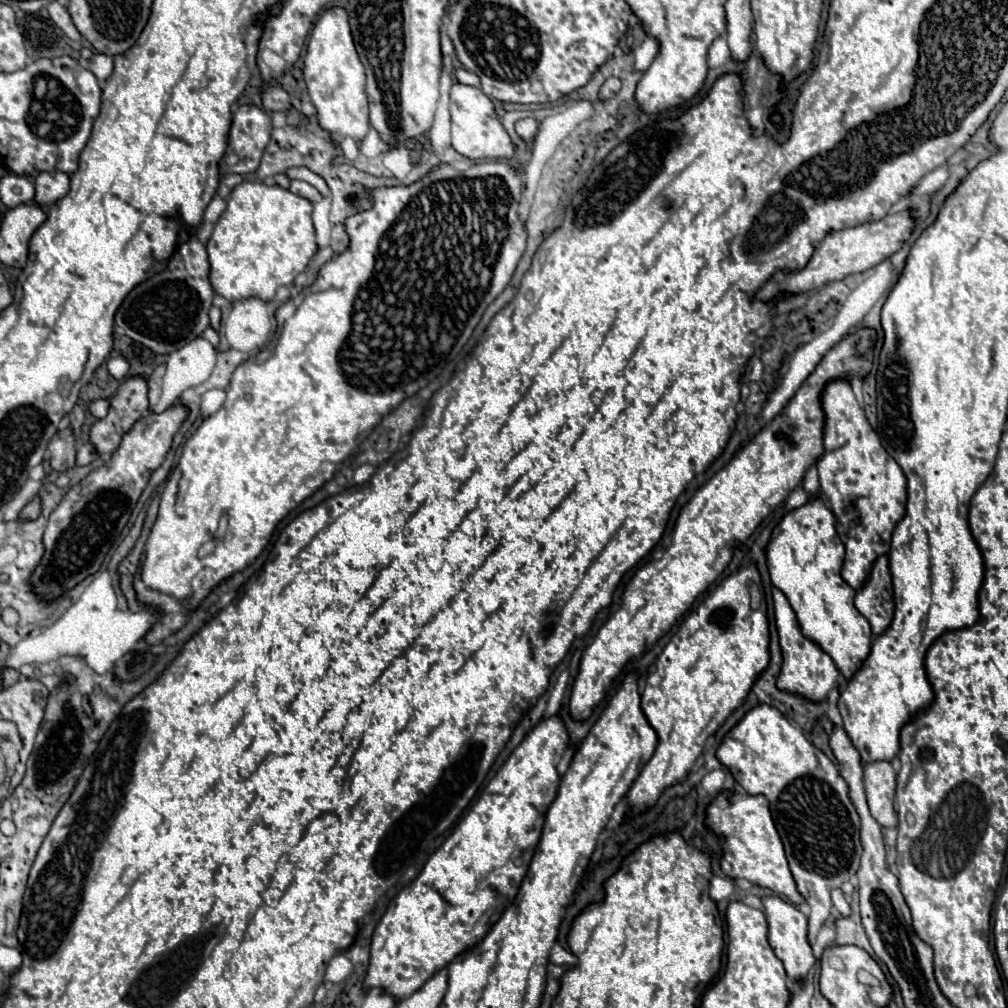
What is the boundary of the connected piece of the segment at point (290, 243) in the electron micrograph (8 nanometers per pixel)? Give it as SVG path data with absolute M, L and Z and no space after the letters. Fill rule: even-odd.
M242 182L232 190L206 248L214 292L230 302L250 296L272 300L280 286L288 286L304 272L312 254L318 250L312 224L312 202L278 184Z

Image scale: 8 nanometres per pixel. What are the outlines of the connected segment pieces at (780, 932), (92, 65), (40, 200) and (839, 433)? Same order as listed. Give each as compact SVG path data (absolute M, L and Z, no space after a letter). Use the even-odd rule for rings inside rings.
M778 896L764 898L762 904L766 908L764 912L766 912L766 918L768 918L768 926L770 926L768 940L770 940L770 946L772 946L774 954L782 960L782 964L788 972L788 978L792 982L800 982L804 986L806 980L808 980L808 972L816 964L816 956L814 956L812 946L808 942L808 918L794 904L784 902Z
M94 54L90 60L88 60L88 66L86 66L92 74L96 74L96 78L100 80L100 84L106 82L106 78L110 76L112 72L112 66L110 66L110 58L104 56L104 54Z
M50 170L50 172L40 172L36 176L36 204L40 206L50 206L56 200L64 198L70 190L70 176L64 174L62 170Z
M830 382L822 394L822 408L826 412L826 454L818 460L816 468L822 492L830 500L830 508L836 518L838 536L846 548L842 578L854 590L860 590L868 580L874 560L888 554L892 530L896 528L896 522L904 518L904 502L908 500L904 472L882 448L878 434L870 428L864 410L854 398L850 382Z

